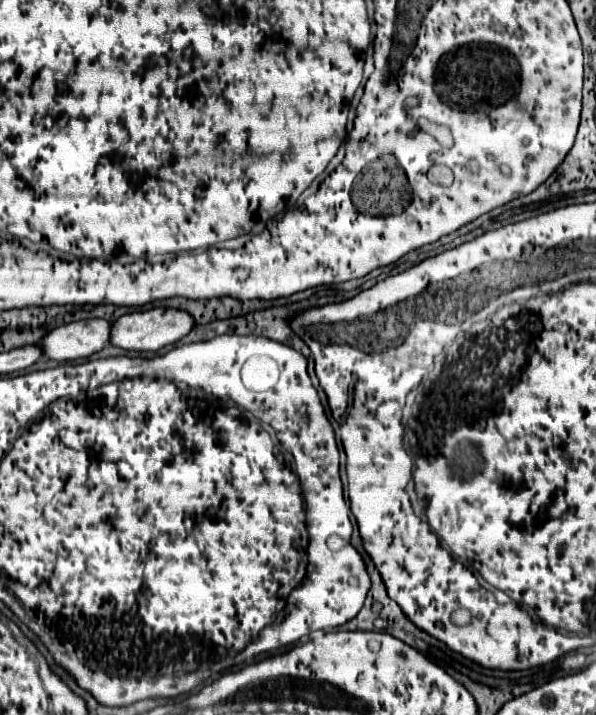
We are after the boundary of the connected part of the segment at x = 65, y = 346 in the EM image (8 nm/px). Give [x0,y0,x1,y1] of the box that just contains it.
[45,318,111,362]

